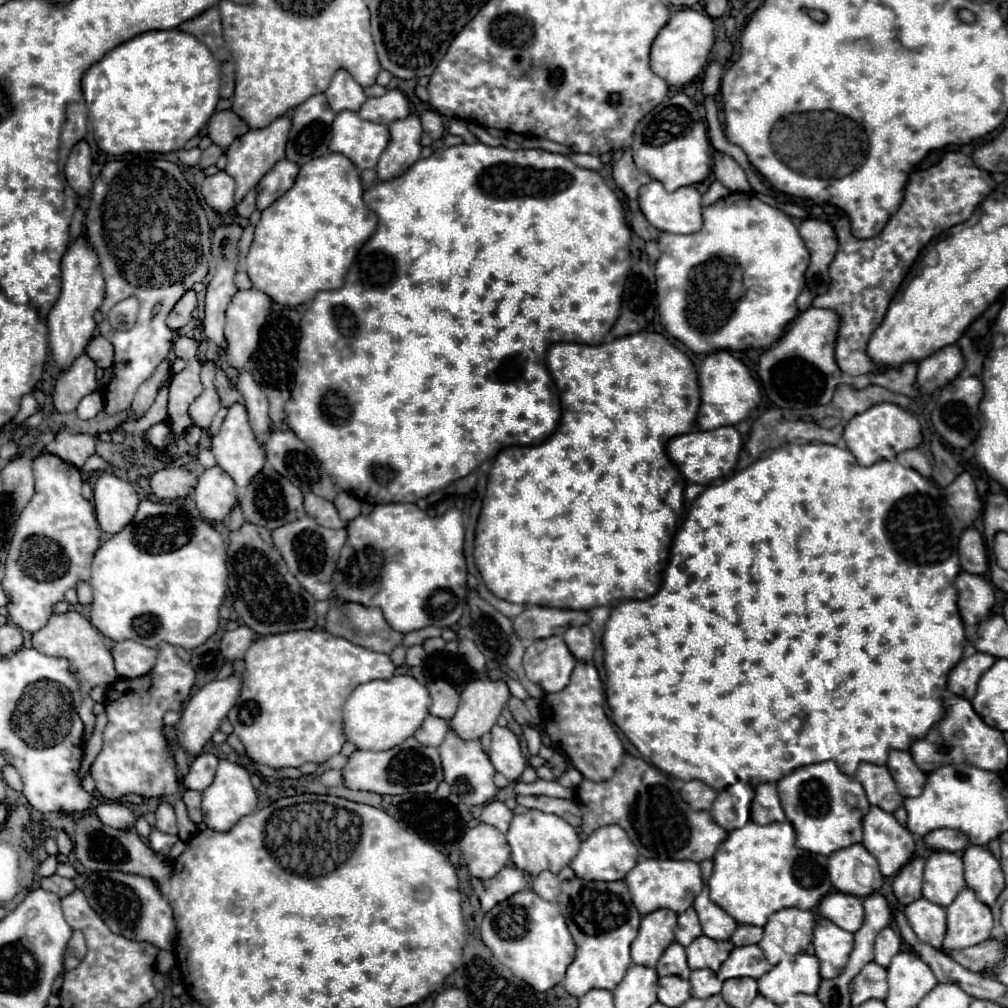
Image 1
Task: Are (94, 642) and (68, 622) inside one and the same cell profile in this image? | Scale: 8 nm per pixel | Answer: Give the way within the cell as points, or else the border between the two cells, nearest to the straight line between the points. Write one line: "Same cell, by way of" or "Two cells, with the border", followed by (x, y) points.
Same cell, by way of (82, 629)

